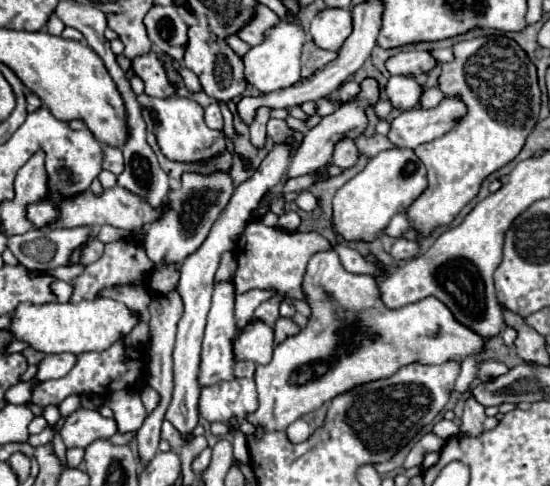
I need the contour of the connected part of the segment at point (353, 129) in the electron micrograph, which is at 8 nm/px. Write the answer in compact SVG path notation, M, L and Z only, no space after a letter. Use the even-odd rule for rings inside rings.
M366 78L360 86L362 86L362 92L360 92L358 98L354 98L352 102L342 104L334 114L324 116L314 128L310 128L310 130L304 134L304 138L302 138L302 142L300 142L300 146L298 146L298 150L296 150L296 154L294 154L292 160L290 160L290 168L288 168L288 172L286 172L288 178L298 178L298 176L304 176L304 174L312 174L312 172L322 170L322 168L330 162L330 156L332 156L332 152L334 152L334 140L342 140L342 136L356 138L358 134L364 132L364 128L366 128L364 108L366 108L366 106L374 106L374 104L378 102L380 90L378 90L378 84L376 84L374 78Z

